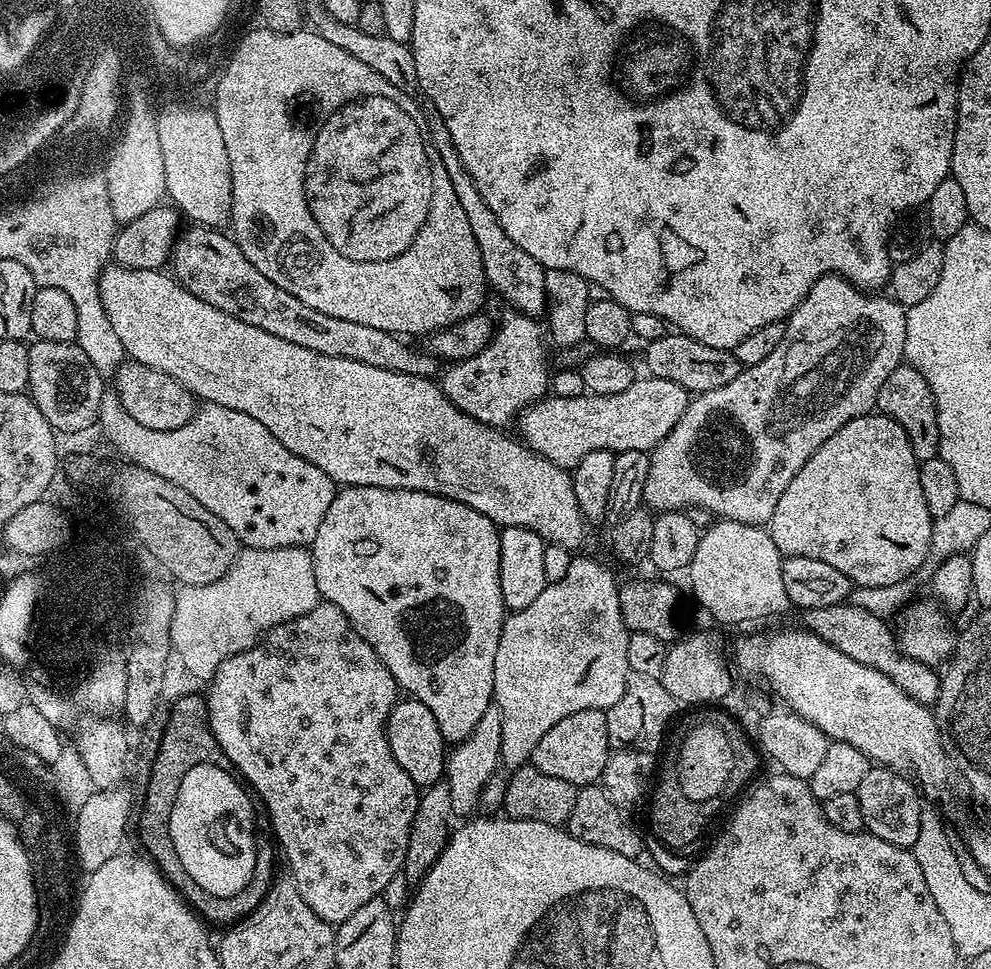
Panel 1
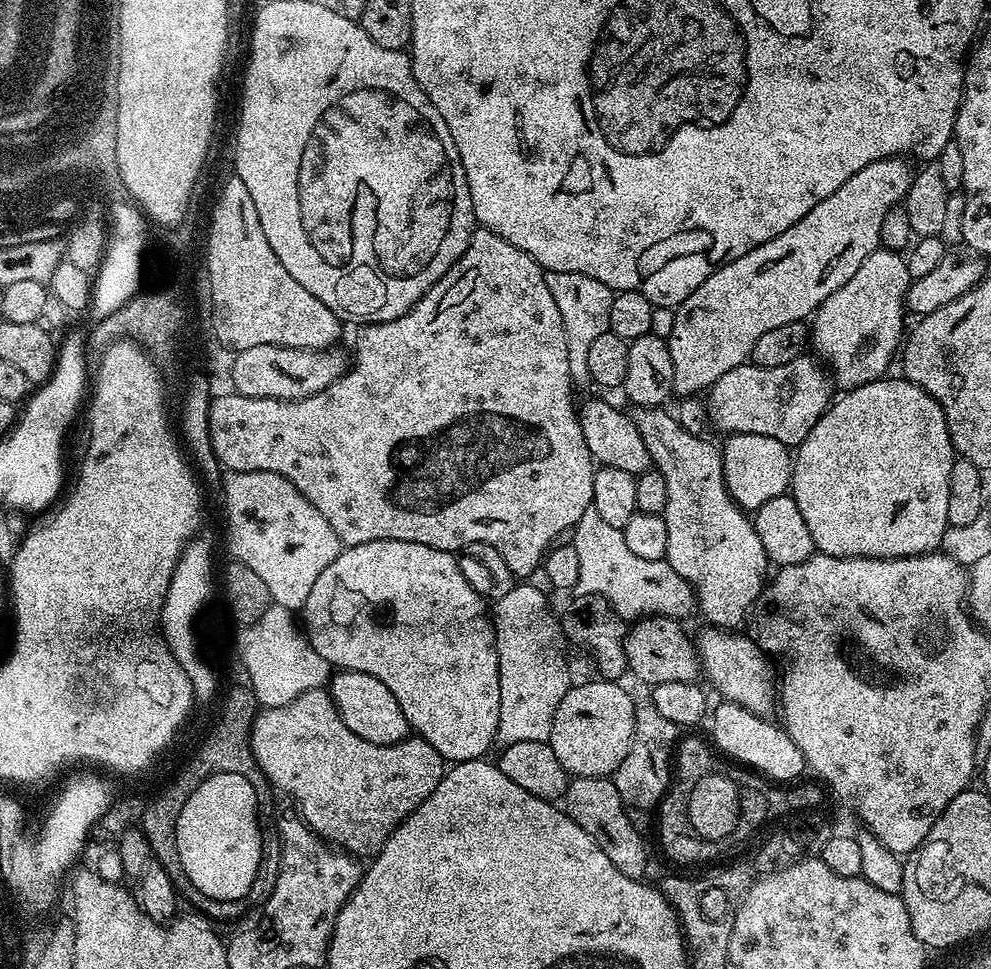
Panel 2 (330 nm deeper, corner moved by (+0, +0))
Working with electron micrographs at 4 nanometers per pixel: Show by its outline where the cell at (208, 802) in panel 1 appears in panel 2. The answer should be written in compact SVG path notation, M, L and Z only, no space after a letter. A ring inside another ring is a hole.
M218 773L203 780L186 798L186 806L176 820L177 846L182 867L198 890L210 898L244 900L251 890L263 861L254 788L242 774Z

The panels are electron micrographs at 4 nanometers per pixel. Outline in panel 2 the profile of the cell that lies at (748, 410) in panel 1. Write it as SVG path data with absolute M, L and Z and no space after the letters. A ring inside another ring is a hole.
M881 246L858 266L846 286L834 290L826 302L818 305L810 320L810 336L814 348L816 344L815 355L826 365L837 389L857 388L879 380L887 373L884 371L892 359L897 359L906 336L904 316L909 283L907 259Z

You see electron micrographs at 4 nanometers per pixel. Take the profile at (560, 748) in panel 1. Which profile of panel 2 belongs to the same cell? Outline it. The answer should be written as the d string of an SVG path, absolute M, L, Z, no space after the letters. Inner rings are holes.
M595 678L585 684L573 683L554 711L553 725L546 743L554 750L554 758L562 762L569 777L611 777L626 758L634 734L637 701L615 680Z

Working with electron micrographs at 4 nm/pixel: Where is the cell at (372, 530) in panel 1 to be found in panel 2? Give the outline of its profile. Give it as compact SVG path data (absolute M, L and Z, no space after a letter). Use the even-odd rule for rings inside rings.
M379 540L345 547L338 554L338 558L334 558L334 562L330 562L330 566L322 570L318 582L314 582L310 590L310 598L306 598L304 603L302 624L314 650L318 650L318 654L322 654L322 658L326 658L326 662L332 665L333 669L361 672L370 674L370 678L378 678L378 682L382 682L382 686L386 686L386 690L394 694L398 706L402 706L402 714L406 714L409 729L419 739L430 742L430 746L434 746L434 750L438 750L438 754L444 757L445 761L459 762L487 757L488 747L496 744L496 731L499 726L499 662L493 633L484 632L484 624L480 621L484 616L484 607L484 597L477 594L474 586L466 582L466 578L462 578L462 570L453 553L434 550L434 546L422 546L418 542Z

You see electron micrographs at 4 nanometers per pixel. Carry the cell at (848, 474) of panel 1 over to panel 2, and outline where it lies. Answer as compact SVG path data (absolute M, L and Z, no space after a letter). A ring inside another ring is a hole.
M903 378L888 379L872 380L837 395L795 449L790 495L802 510L817 553L893 560L927 556L941 547L949 527L947 507L954 461L946 414L926 390Z

